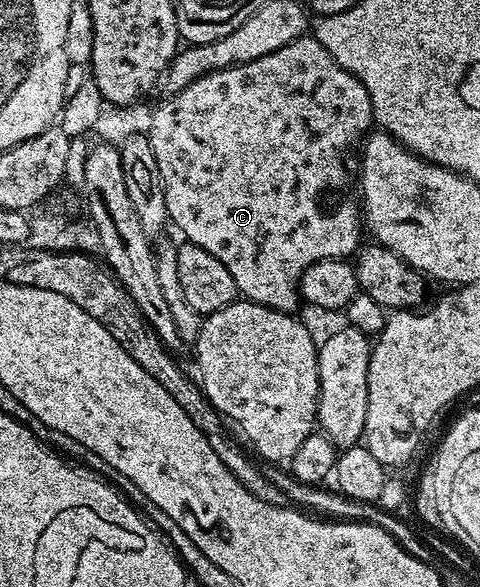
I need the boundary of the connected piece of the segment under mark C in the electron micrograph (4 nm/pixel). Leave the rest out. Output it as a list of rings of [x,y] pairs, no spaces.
[[[304,35],[280,50],[262,55],[252,62],[214,70],[167,99],[169,101],[164,101],[152,109],[153,123],[147,135],[150,147],[154,147],[154,159],[158,159],[158,165],[162,165],[164,169],[170,163],[178,163],[180,175],[202,175],[202,169],[208,169],[208,175],[212,175],[212,183],[208,185],[208,189],[202,189],[202,213],[204,213],[202,237],[208,237],[208,245],[204,249],[210,251],[214,259],[222,262],[226,266],[226,271],[230,271],[230,275],[234,275],[237,290],[247,300],[256,301],[271,309],[279,309],[281,313],[295,314],[296,304],[302,301],[302,282],[306,270],[319,261],[351,258],[362,245],[362,240],[360,241],[362,206],[354,192],[354,177],[350,167],[340,167],[334,163],[332,119],[322,119],[326,117],[328,111],[320,111],[316,105],[372,105],[366,87],[354,74],[342,68],[334,59],[334,55],[330,55],[330,51],[326,51],[326,47],[322,47],[322,43],[316,41],[315,36]]]

